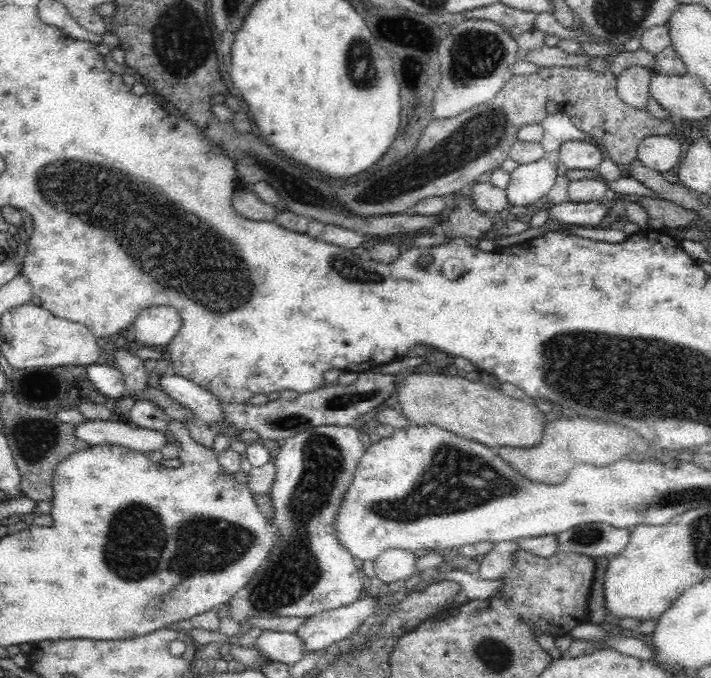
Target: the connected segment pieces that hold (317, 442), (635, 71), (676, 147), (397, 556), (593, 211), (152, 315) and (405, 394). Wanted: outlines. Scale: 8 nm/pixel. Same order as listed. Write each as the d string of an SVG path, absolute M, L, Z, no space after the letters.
M320 425L286 439L274 459L276 479L269 493L274 504L272 524L275 527L275 544L250 582L235 592L230 600L232 620L242 623L254 617L308 618L320 612L346 607L359 600L362 582L356 573L354 557L338 541L336 520L342 508L342 500L354 482L358 461L364 453L365 446L359 439L359 431L351 425Z
M632 66L618 76L618 96L632 108L648 106L650 72L640 66Z
M648 136L638 147L636 160L660 173L672 170L681 161L681 145L682 141L668 136Z
M386 550L373 561L375 576L378 577L378 580L382 580L384 584L397 582L397 580L405 581L415 574L417 559L414 553L408 550Z
M568 200L554 206L548 218L576 226L597 227L602 220L605 220L607 209L608 207L597 201L572 203Z
M152 306L139 312L134 322L138 346L167 346L183 326L182 317L172 306Z
M458 373L456 376L436 376L436 374L412 374L412 376L407 376L401 380L401 384L397 391L397 399L402 406L402 414L407 418L409 422L413 422L417 425L425 425L425 424L435 424L440 428L448 430L448 432L454 432L458 436L462 438L468 438L468 440L474 440L480 444L484 444L486 446L492 446L492 448L496 449L498 446L500 447L514 447L514 448L530 448L535 444L538 444L542 440L542 435L545 432L545 424L548 422L548 418L544 418L546 414L544 412L538 412L536 408L542 408L540 406L536 406L532 401L526 399L513 399L512 397L507 397L500 391L500 389L493 388L489 384L482 383L482 381L470 381L466 380L466 378Z

